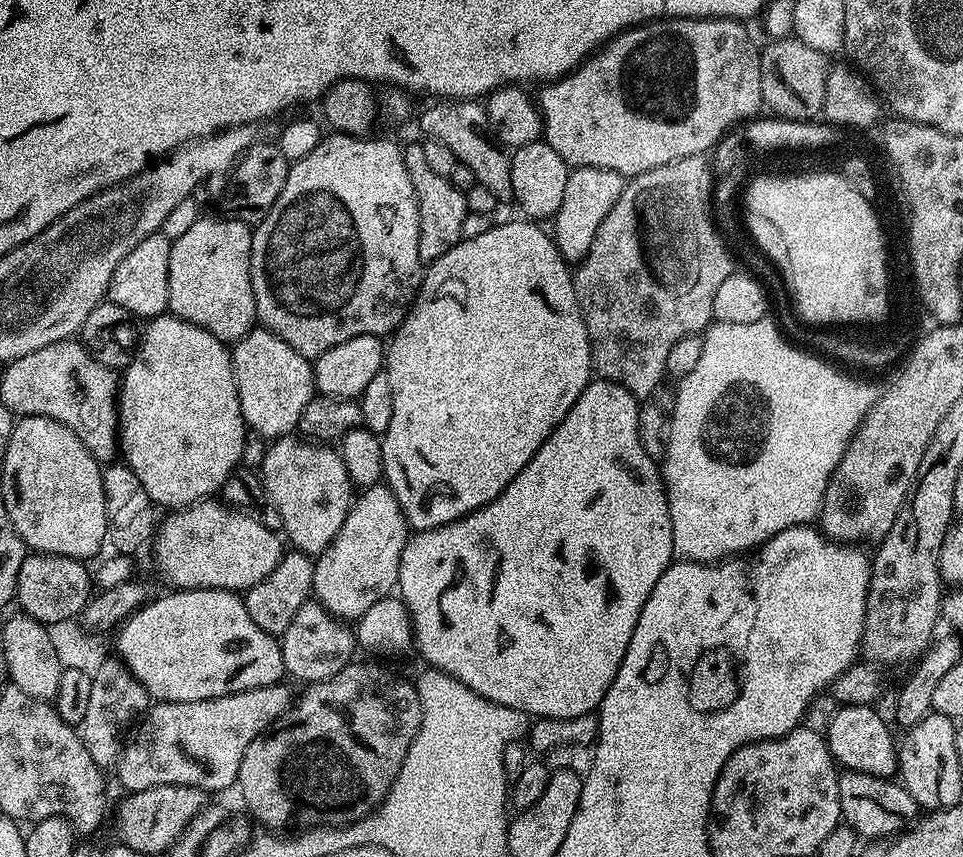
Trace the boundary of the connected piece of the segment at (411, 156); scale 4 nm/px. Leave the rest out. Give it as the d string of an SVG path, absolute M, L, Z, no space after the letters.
M422 143L404 144L402 151L406 162L406 174L410 174L410 182L414 186L414 194L418 202L418 254L421 265L433 264L446 250L459 244L462 239L462 222L466 222L468 207L464 192L458 190L448 177L430 170L425 156L422 154Z

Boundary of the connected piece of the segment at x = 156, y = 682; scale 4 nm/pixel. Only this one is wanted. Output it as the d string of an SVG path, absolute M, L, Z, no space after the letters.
M186 588L183 590L172 590L169 593L169 596L160 596L156 601L153 599L137 609L136 612L133 612L128 619L119 625L118 631L115 633L115 636L117 635L116 648L118 650L116 652L119 658L128 665L134 678L145 687L153 701L169 704L170 702L213 700L214 698L229 696L235 692L245 692L246 690L254 690L262 686L279 684L285 679L286 673L284 663L282 662L282 650L280 649L279 639L256 625L254 618L250 618L243 599L237 593L227 592L221 588Z

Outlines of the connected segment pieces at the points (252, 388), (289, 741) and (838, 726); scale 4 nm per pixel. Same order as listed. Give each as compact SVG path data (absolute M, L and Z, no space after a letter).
M263 326L253 327L252 331L247 332L241 340L235 341L231 353L238 402L245 425L251 431L253 428L258 435L265 436L265 441L268 442L295 433L302 418L302 410L306 410L306 402L310 402L312 397L317 395L313 365L305 356L298 354L294 346L282 342L282 338L278 338Z
M359 662L347 664L345 668L338 670L338 674L320 680L316 684L307 685L303 691L301 696L299 693L295 697L292 707L275 724L271 724L265 732L256 736L254 742L246 746L246 754L242 754L242 766L238 770L238 789L240 788L240 796L244 799L243 807L250 813L253 821L261 820L268 830L288 830L284 828L307 830L313 826L343 826L358 822L375 812L388 796L390 786L398 778L398 770L402 770L402 762L418 734L418 726L424 713L416 693L415 683L411 679L403 680L402 677L395 676L394 673L387 672L376 664L359 664Z
M845 704L836 710L828 724L826 739L837 765L850 772L865 772L881 778L895 777L898 772L898 740L892 737L887 722L875 712L876 708L866 704Z

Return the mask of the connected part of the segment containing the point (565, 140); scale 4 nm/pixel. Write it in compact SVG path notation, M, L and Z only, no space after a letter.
M691 16L690 18L665 18L659 22L637 24L635 28L627 28L610 40L605 40L591 56L578 65L566 76L543 85L538 95L538 107L544 118L543 143L552 147L558 158L565 160L572 168L601 168L614 170L626 178L642 174L646 170L654 170L658 166L666 166L675 160L687 156L698 156L716 147L721 139L737 126L750 121L761 111L762 74L760 73L760 48L752 41L748 33L747 23L731 20L725 16Z

